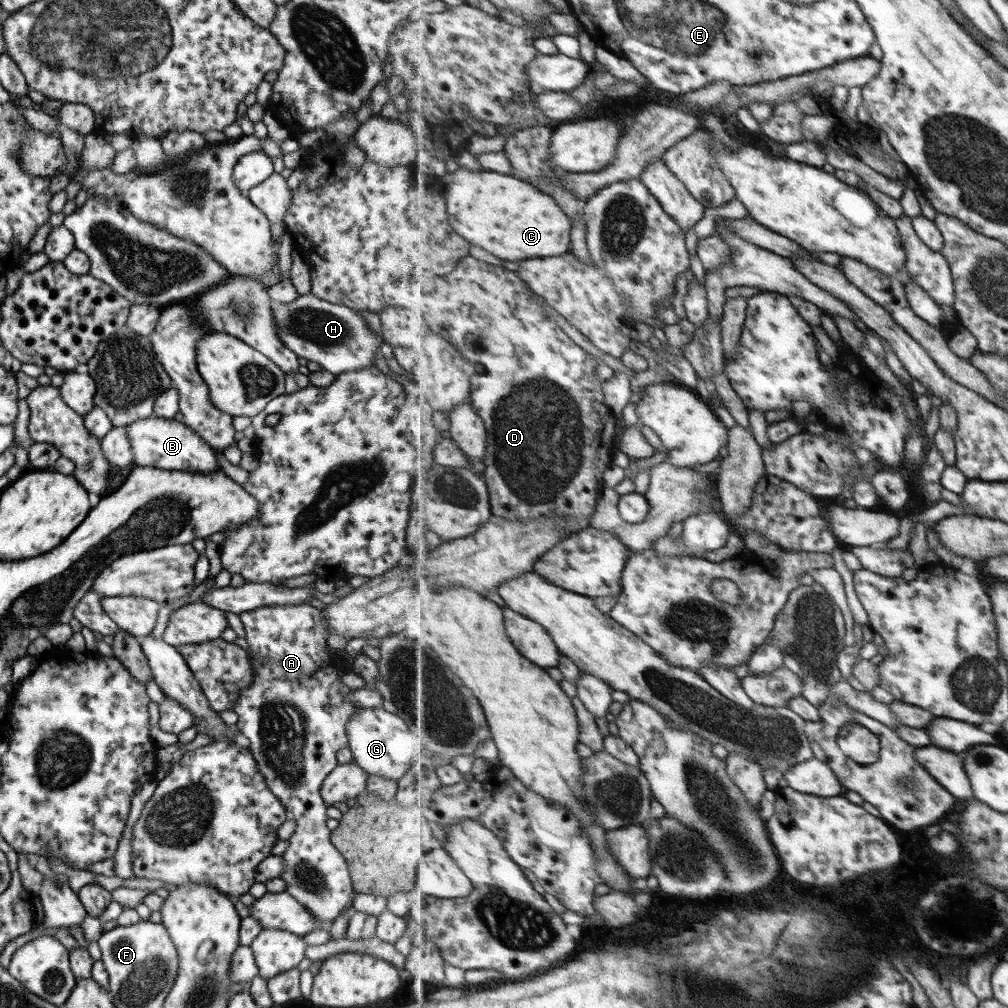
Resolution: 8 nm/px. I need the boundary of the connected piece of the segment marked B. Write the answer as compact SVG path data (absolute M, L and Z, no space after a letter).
M149 416L124 427L136 466L161 470L208 473L220 469L213 449L194 431L174 419Z

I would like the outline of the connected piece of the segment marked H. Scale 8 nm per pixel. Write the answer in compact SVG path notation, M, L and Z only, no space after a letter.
M310 293L299 295L289 303L271 306L279 340L298 358L314 362L333 375L347 370L363 370L367 366L380 366L381 338L370 332L362 315L350 307L316 298Z

